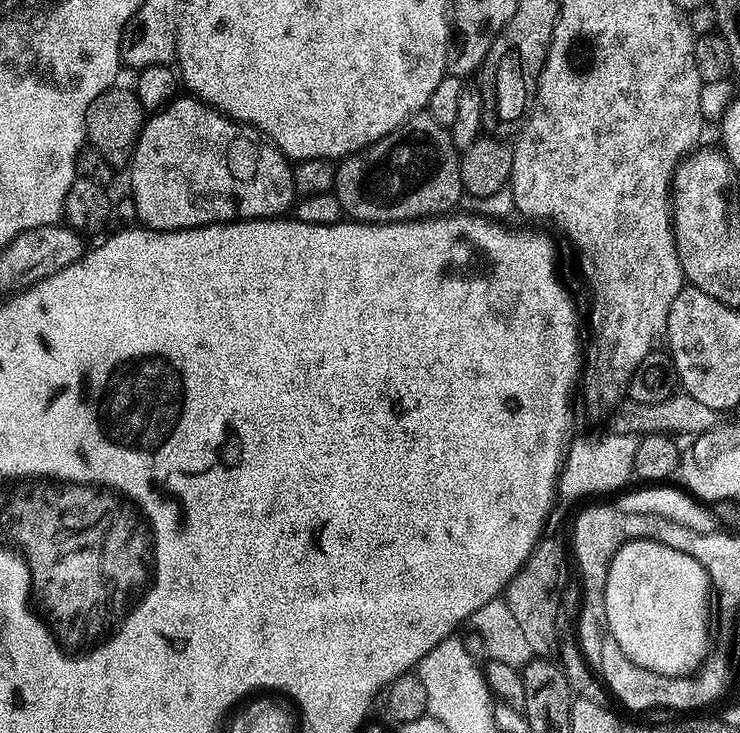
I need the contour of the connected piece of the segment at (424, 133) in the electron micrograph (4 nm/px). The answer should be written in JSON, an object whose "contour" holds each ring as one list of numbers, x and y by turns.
{"contour":[[417,114,411,116,402,126,398,126,393,132,386,134,378,142,374,142,373,144,369,144,368,147,363,148,361,152,354,152,351,156,343,157,339,161,336,170,336,186,334,191,338,202,344,207,345,213,356,222,363,222,365,224,393,224,394,222,402,222,403,220,423,220,426,216,442,216,451,213,459,205,456,203,459,202,460,196,463,197,465,195,462,178,460,177,460,152,454,146,452,133,447,127,440,125,429,114]]}

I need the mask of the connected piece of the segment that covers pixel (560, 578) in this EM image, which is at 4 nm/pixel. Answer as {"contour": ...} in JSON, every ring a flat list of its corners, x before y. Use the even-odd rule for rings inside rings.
{"contour":[[541,539,506,589,510,611,525,634,530,650,540,658,551,657,557,651,556,619,560,616,560,595,568,584,568,568,570,572,570,556,565,545,563,548,558,541,548,539]]}

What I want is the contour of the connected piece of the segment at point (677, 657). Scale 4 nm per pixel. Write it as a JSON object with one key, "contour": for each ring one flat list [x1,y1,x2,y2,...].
{"contour":[[631,540,626,542,620,547,618,554,614,554,614,558,610,562,610,570,606,574,605,602,606,622,608,623,607,635,612,636,614,642,618,642,622,654,626,654,626,658,630,658,630,662,634,662,646,670,654,670,663,676,691,676,703,665,709,655,708,604,710,608,710,585,706,570,697,560,690,558,690,554,682,554,682,550,674,550,674,546,666,546,657,540]]}

